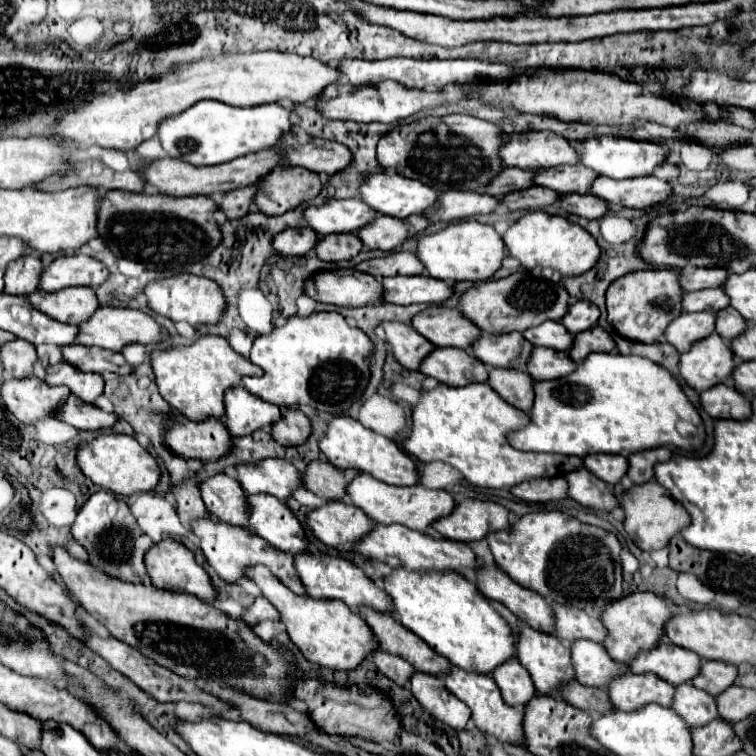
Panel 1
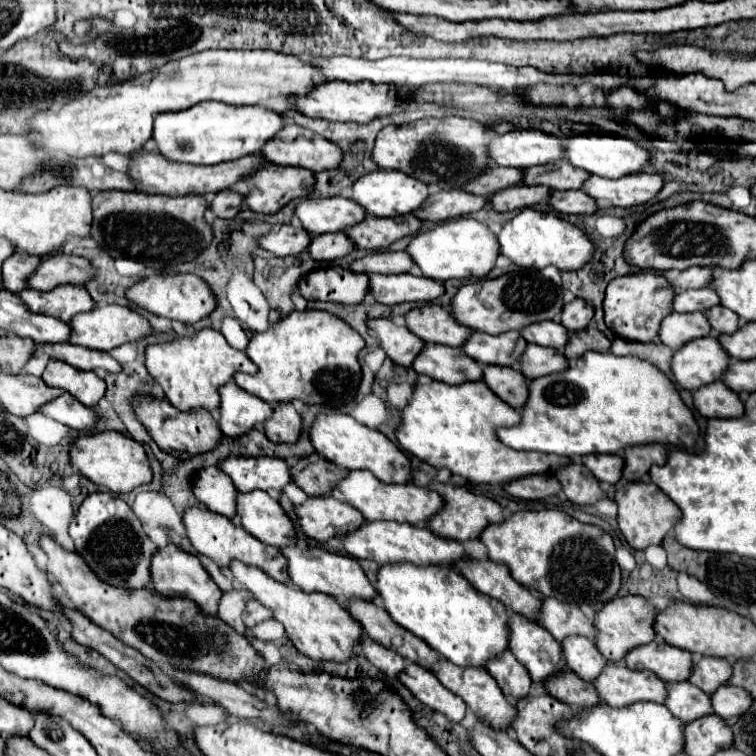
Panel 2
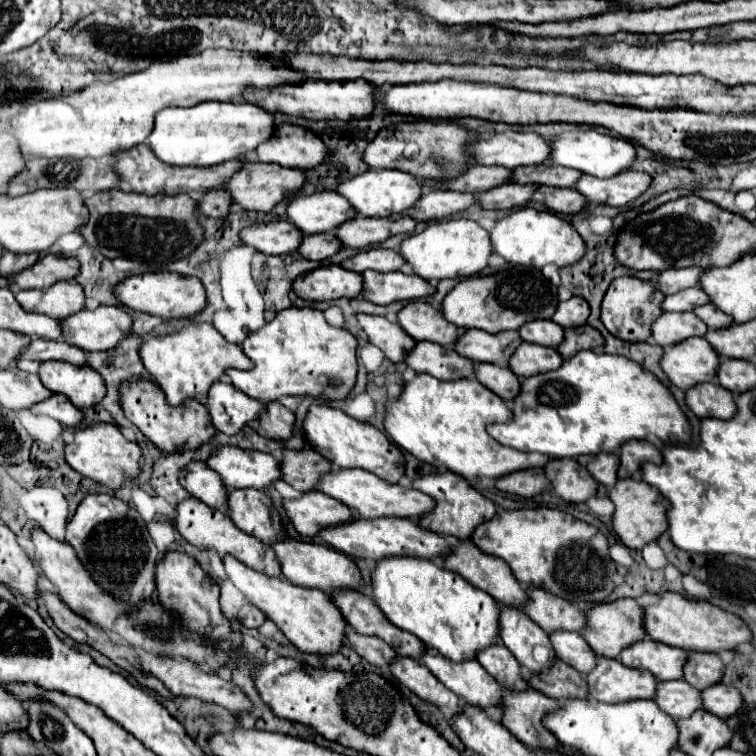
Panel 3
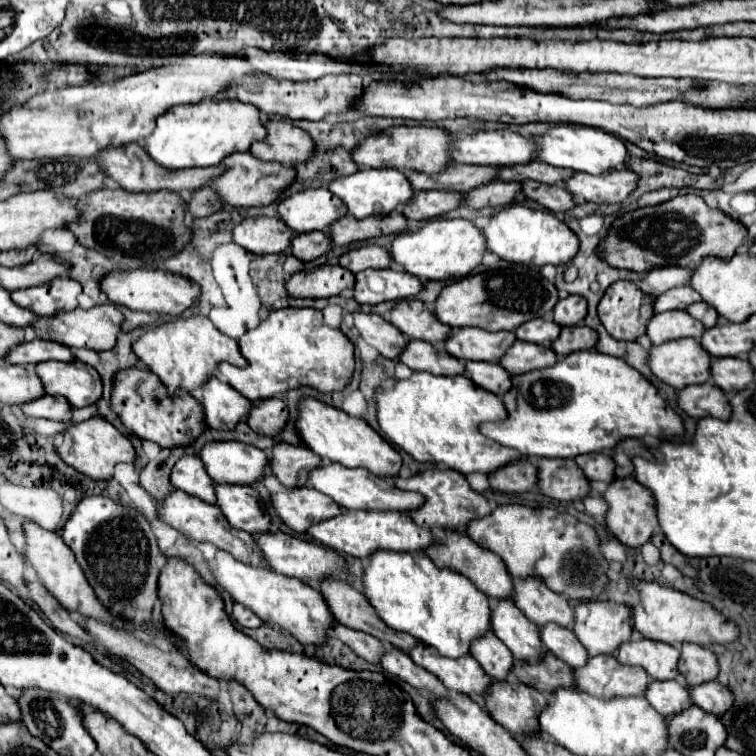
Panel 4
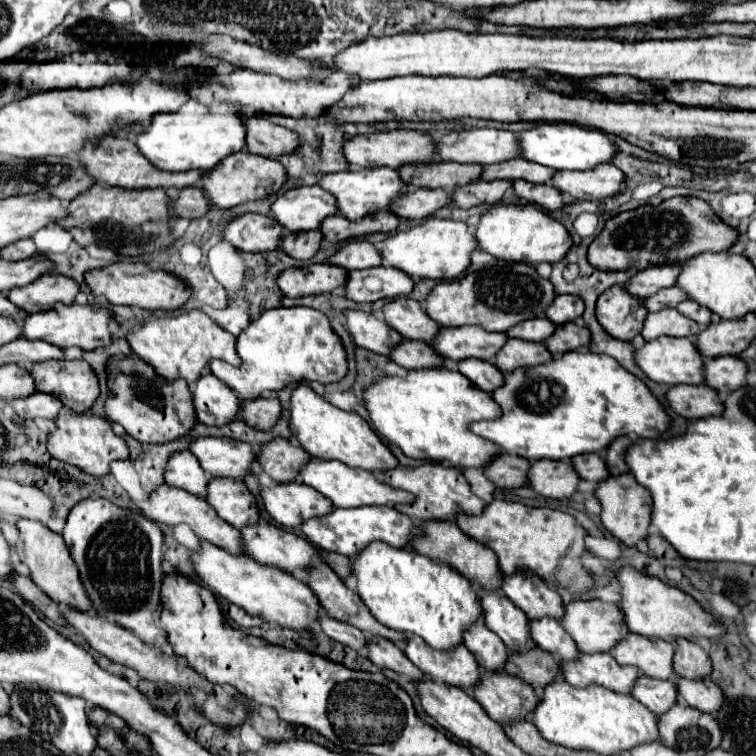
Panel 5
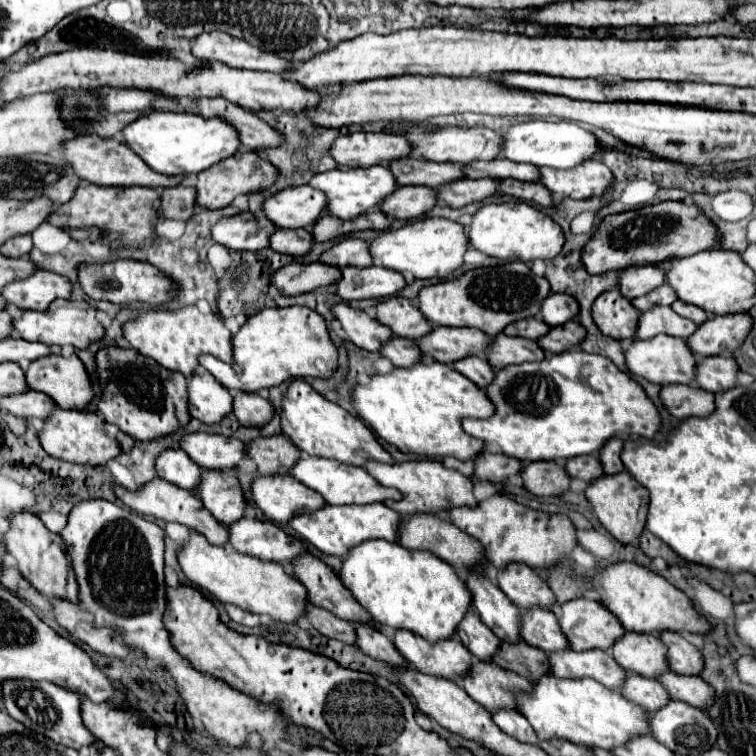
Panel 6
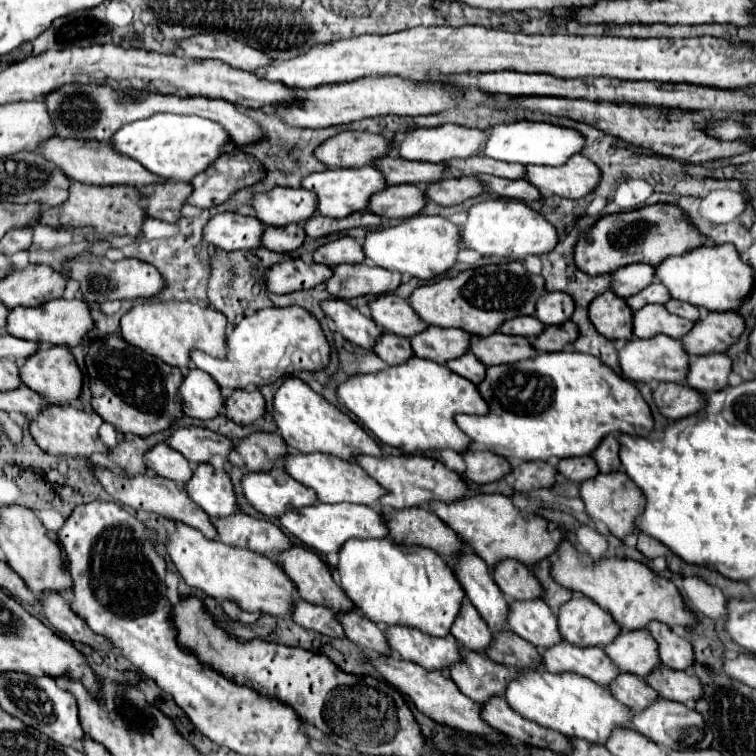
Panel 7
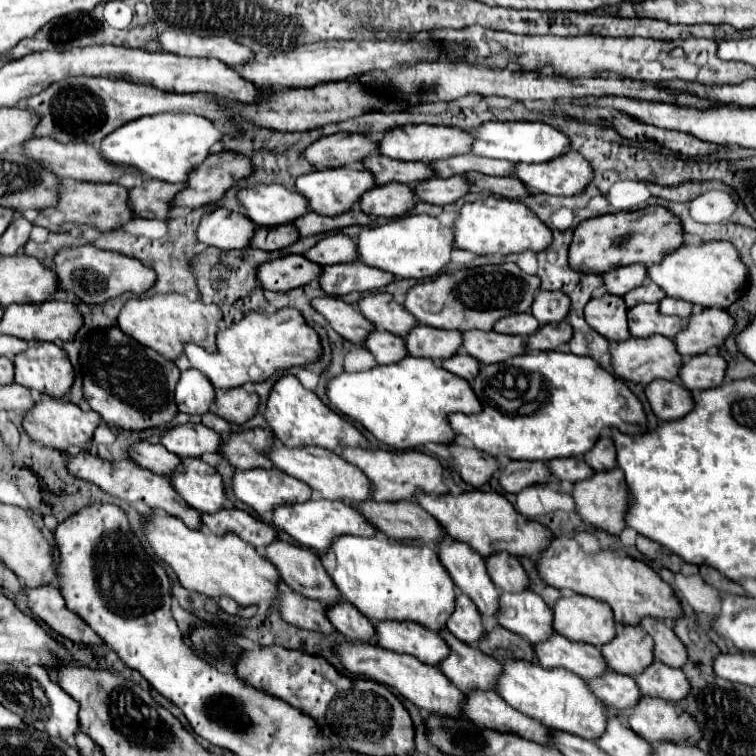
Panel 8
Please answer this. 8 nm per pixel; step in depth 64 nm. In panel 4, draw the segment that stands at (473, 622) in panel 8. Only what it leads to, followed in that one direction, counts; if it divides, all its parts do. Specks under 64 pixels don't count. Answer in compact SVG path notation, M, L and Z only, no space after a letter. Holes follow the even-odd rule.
M488 632L480 640L474 640L470 654L480 662L488 676L492 676L494 680L508 680L514 658L512 652L508 652L508 648L502 644L502 640L498 640L492 632Z

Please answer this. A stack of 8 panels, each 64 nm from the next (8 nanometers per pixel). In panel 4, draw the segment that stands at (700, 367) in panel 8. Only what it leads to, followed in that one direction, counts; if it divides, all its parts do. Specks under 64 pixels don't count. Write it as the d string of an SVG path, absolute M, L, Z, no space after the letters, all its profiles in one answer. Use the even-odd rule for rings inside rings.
M714 358L712 380L726 394L734 394L736 388L744 390L754 382L754 368L748 360L742 358Z

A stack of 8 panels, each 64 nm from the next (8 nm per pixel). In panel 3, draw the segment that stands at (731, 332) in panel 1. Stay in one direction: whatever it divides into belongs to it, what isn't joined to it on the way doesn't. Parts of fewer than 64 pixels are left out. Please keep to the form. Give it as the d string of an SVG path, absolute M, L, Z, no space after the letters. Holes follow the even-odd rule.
M714 304L700 306L700 308L696 308L694 312L696 312L696 316L698 316L700 320L704 320L704 322L708 324L708 328L710 328L710 330L716 330L716 328L728 328L728 324L732 324L732 322L734 322L728 314L720 312Z

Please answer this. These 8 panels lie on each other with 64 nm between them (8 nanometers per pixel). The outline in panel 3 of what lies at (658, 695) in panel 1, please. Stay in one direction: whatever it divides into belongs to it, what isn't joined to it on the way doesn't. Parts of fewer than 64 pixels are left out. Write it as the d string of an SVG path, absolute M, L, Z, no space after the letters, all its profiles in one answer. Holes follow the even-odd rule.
M598 658L596 668L588 676L590 696L608 704L636 698L652 700L656 694L656 684L658 680L652 676L652 672L626 668L612 658Z

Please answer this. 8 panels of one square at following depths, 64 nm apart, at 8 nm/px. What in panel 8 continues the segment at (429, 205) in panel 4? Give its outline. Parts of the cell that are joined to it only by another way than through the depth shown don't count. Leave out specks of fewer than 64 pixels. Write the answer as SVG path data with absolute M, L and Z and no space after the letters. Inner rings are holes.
M386 184L366 192L360 200L360 208L370 216L396 218L404 216L414 208L414 188L408 184Z

